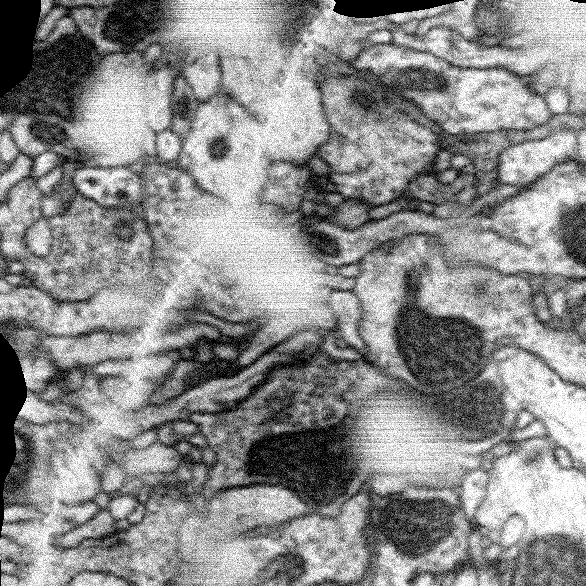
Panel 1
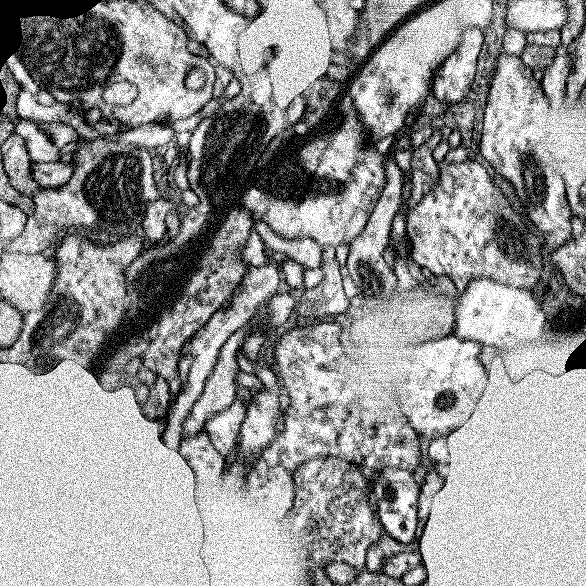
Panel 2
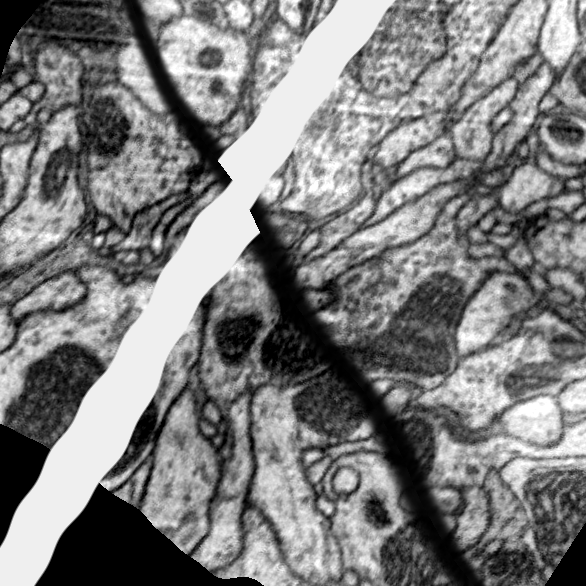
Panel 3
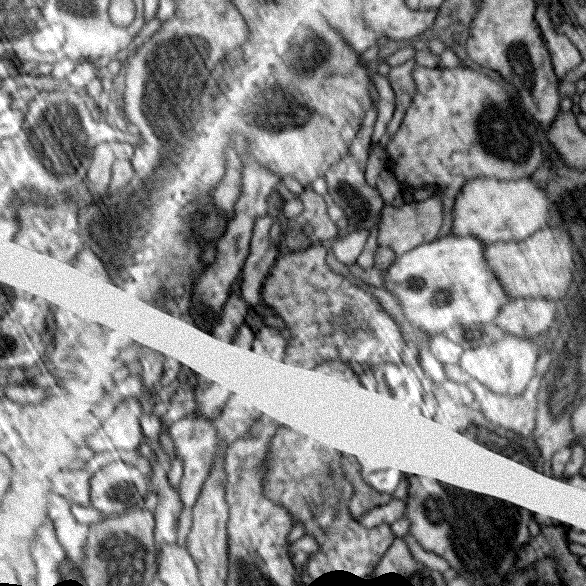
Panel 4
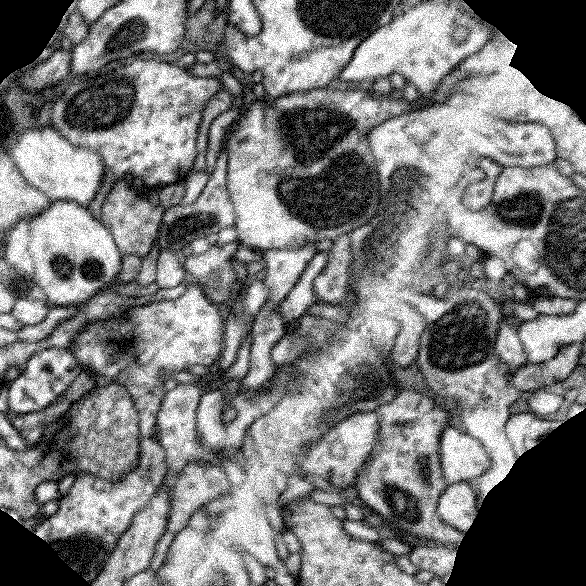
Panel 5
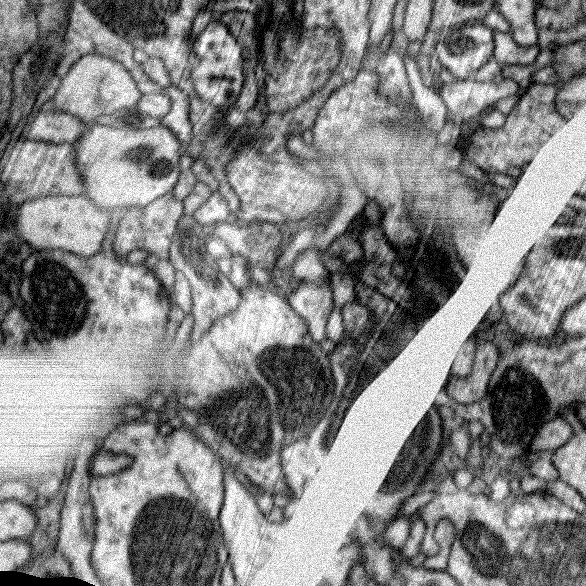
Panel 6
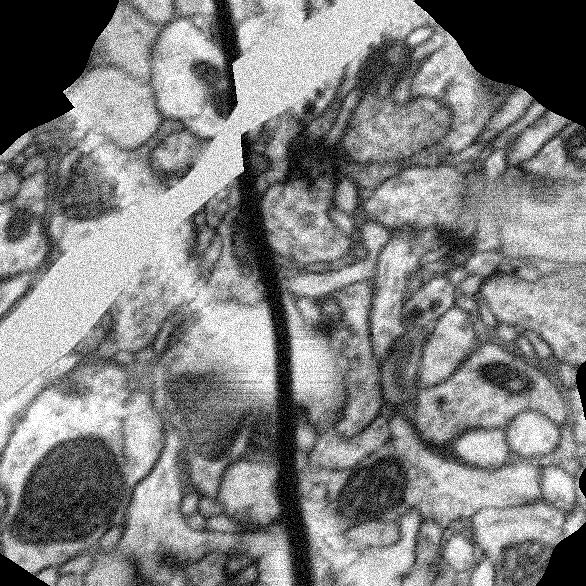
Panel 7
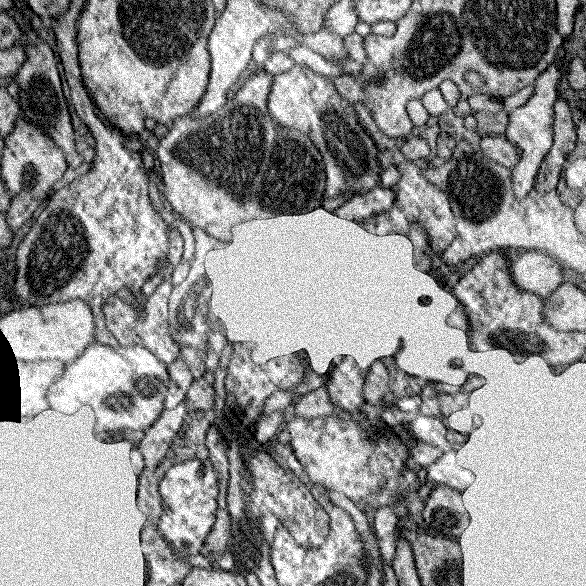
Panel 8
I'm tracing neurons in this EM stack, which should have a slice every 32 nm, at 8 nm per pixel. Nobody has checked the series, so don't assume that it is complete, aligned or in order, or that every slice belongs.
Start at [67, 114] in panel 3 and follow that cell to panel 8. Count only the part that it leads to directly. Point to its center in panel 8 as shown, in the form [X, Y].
[30, 164]

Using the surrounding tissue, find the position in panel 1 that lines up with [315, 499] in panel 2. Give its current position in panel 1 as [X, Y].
[111, 267]

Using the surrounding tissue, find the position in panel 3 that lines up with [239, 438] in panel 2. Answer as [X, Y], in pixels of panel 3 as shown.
[428, 139]

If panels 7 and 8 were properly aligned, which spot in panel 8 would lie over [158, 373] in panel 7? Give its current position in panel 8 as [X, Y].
[167, 150]

